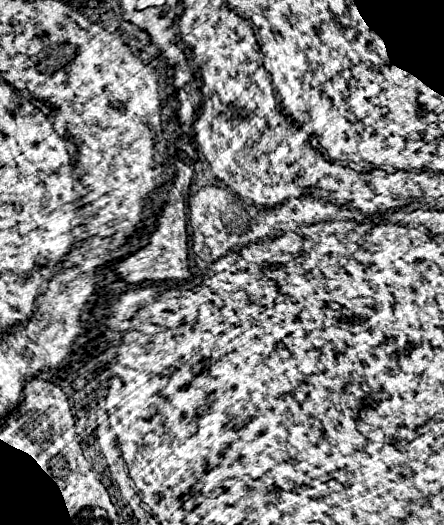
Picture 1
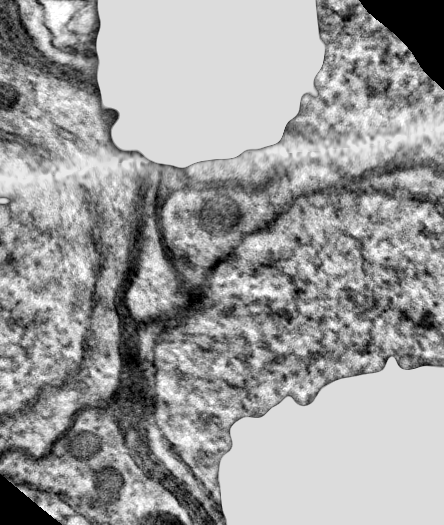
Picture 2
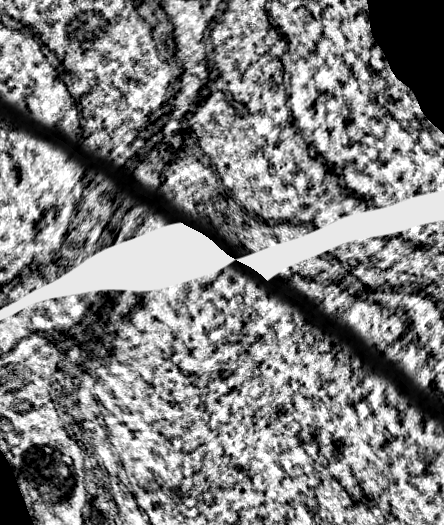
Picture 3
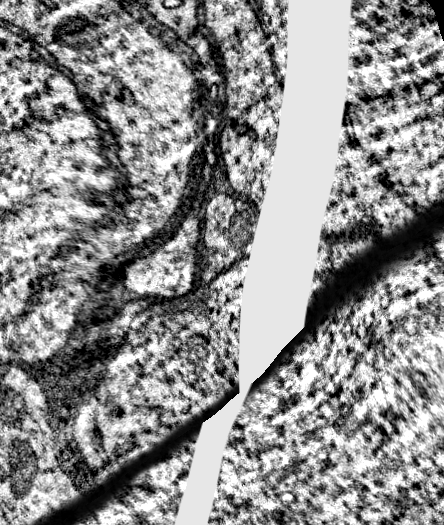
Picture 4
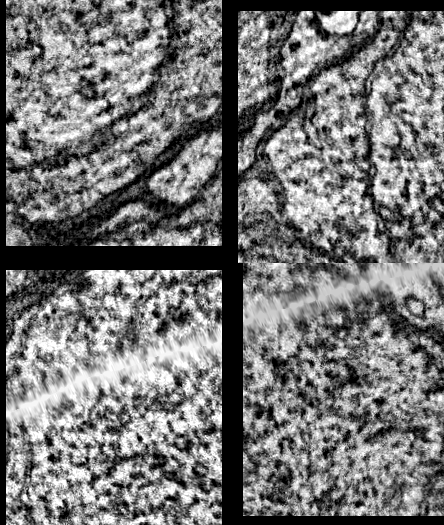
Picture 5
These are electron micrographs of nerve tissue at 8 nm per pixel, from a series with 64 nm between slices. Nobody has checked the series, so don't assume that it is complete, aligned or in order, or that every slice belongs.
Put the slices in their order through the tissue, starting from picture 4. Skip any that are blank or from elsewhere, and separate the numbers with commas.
4, 2, 1, 3, 5

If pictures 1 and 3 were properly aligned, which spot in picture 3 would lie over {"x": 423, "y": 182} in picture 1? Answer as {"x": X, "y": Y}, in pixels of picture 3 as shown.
{"x": 432, "y": 259}

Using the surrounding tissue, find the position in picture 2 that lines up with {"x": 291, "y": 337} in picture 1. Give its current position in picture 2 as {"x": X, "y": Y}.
{"x": 324, "y": 344}

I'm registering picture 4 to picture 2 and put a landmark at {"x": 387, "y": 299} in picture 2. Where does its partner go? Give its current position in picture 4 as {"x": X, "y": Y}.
{"x": 350, "y": 313}

